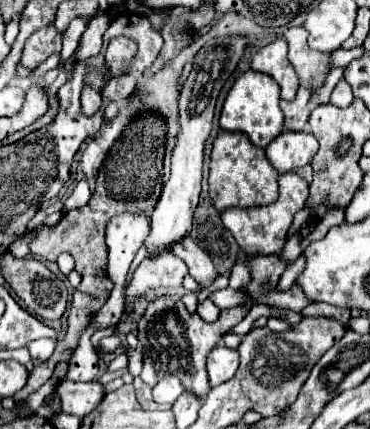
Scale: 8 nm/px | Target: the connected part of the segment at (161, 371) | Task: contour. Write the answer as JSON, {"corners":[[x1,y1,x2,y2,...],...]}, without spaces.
{"corners":[[263,284,263,296,261,298,247,298,245,304,229,308,229,310,221,310,221,316,217,322,209,324,205,320,201,320,197,314,189,314,183,306,183,302,175,302,173,298,167,296,159,296,155,298,149,308,145,310,143,318,139,320,139,340,143,344,143,372,141,372,141,380,145,384,149,384,151,388,163,378,163,376,177,376,185,388,185,392,191,392,197,396,197,400,203,400,205,394,211,390,209,386,209,378,207,378,207,368,205,368,205,360,209,356,209,352,221,342,221,338,233,328,237,326,247,312,257,306,257,304,265,304,265,306,279,306,279,308,289,308,295,312,303,312,305,306,311,304,311,300,305,296,305,292,301,290,299,284,293,284,289,290,271,290,269,284]]}

